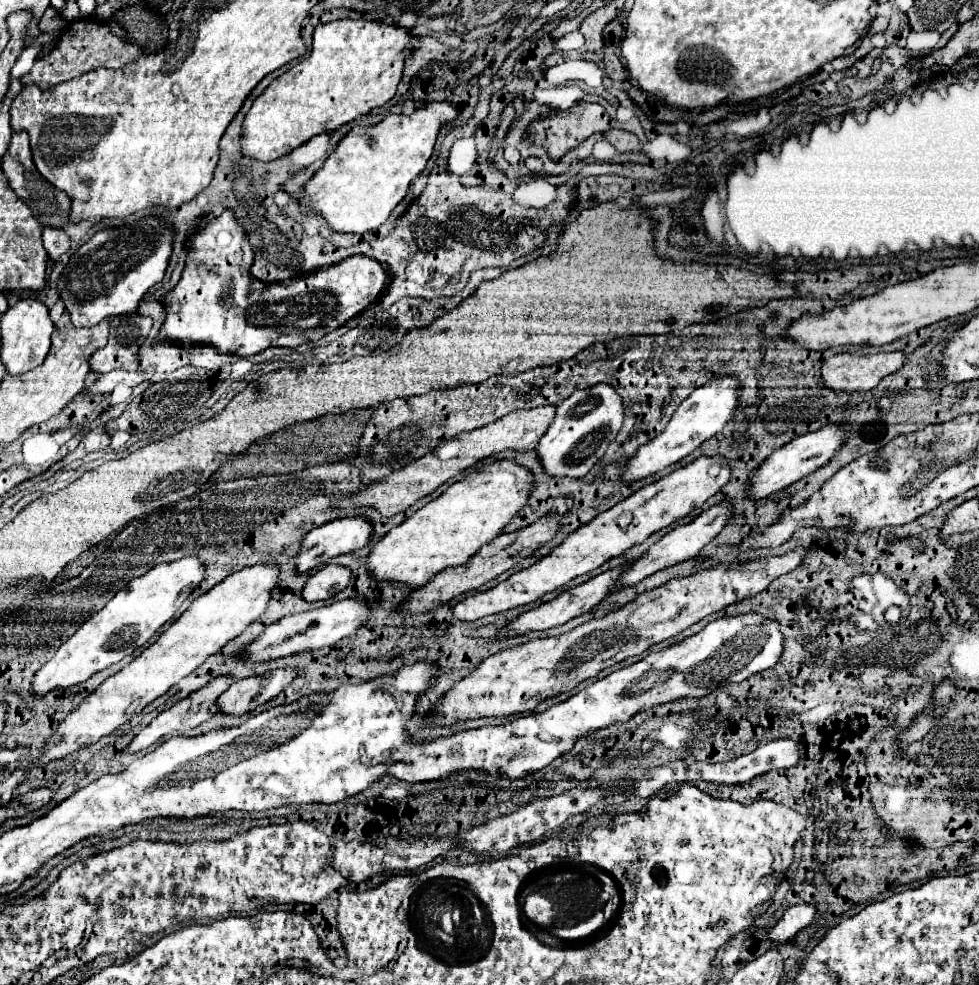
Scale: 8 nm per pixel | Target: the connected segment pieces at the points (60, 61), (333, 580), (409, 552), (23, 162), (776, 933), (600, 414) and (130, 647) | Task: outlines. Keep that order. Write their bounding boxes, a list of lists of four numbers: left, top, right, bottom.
[[22,19,142,87],[302,565,352,601],[366,459,532,587],[2,131,70,227],[766,905,816,943],[536,383,622,477],[30,555,204,697]]

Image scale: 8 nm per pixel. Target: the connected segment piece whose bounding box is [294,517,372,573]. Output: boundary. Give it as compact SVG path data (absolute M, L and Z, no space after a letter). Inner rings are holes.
M344 517L330 521L306 533L298 557L296 571L306 573L318 565L330 563L334 557L352 553L370 543L372 525L364 517Z

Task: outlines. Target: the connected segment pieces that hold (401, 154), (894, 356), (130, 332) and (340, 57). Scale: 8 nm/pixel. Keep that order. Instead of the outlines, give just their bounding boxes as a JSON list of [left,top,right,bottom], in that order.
[[302,101,456,233],[820,353,904,391],[90,313,152,373],[242,19,412,161]]

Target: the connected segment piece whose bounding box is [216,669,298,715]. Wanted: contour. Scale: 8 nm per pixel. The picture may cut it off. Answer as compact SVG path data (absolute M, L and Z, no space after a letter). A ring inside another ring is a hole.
M276 669L260 677L248 677L234 681L216 701L220 713L244 715L256 707L272 701L278 693L286 689L296 677L296 669Z

